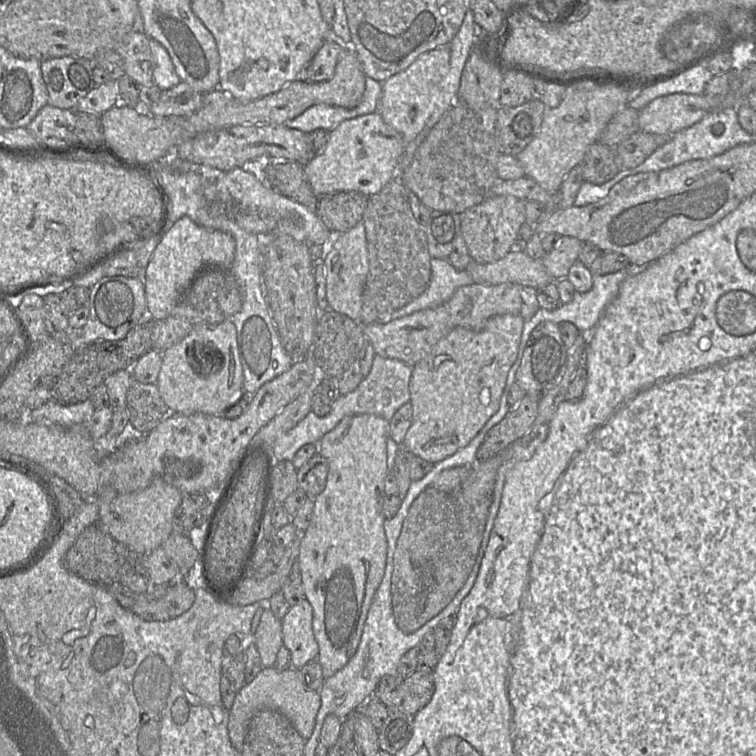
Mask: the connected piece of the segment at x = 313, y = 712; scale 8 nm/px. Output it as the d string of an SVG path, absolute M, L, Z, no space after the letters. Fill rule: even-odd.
M288 667L277 670L262 668L251 683L245 684L237 693L229 709L228 734L232 746L241 752L250 720L258 711L269 709L284 715L306 741L315 727L316 716L321 706L319 691L308 689L301 681L299 669Z

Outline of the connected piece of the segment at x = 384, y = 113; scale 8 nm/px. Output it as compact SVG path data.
M449 43L439 45L419 55L408 68L383 82L377 111L383 121L403 137L406 144L423 130L433 112L439 96L439 83L448 73L449 63Z

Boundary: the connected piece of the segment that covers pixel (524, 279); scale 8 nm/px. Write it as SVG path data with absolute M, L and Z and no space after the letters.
M514 248L501 259L487 264L473 260L465 269L474 283L498 285L517 283L539 289L553 281L541 259L530 258L523 249Z

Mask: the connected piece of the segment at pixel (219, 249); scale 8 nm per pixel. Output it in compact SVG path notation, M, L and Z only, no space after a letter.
M183 216L161 236L144 271L147 315L152 320L165 319L200 272L208 268L230 271L234 257L235 240L230 234L202 227Z

